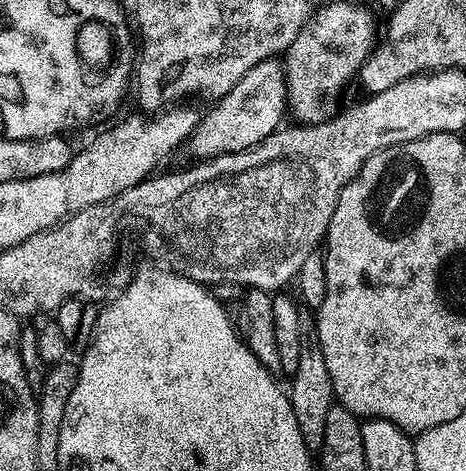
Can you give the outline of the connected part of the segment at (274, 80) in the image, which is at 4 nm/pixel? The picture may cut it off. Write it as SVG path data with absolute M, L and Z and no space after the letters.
M274 57L259 61L239 81L224 92L225 95L209 112L200 116L192 135L187 140L190 147L201 161L214 159L216 155L235 153L251 149L282 126L287 115L285 101L285 69L280 58Z

